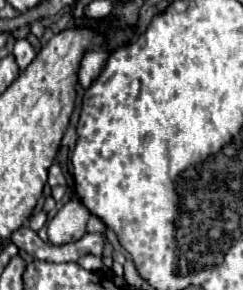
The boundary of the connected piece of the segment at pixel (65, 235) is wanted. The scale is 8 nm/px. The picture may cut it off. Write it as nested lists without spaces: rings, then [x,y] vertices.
[[[79,199],[67,201],[57,211],[57,215],[47,223],[49,241],[53,245],[65,245],[65,243],[79,241],[87,233],[85,225],[89,217],[91,213],[85,209],[85,205]]]

